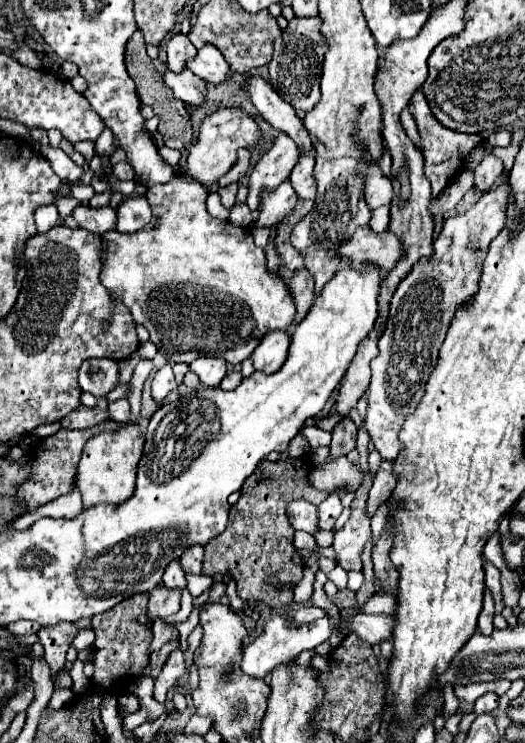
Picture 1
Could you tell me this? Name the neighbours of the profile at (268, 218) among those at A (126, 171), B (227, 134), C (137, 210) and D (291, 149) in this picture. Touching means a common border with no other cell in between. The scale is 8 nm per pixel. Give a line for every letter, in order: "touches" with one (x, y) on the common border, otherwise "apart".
A: apart
B: apart
C: apart
D: touches (268, 190)

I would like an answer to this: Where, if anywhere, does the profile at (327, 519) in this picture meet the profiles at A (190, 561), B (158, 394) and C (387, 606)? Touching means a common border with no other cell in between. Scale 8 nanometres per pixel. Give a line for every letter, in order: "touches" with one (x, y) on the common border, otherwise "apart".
A: apart
B: apart
C: apart

